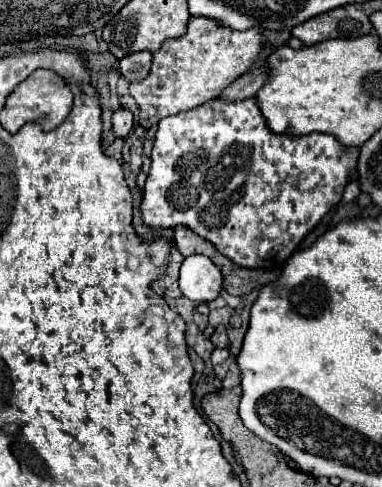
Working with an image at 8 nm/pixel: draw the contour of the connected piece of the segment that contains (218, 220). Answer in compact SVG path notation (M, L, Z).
M218 97L206 105L200 105L194 111L172 115L158 123L156 141L154 141L154 149L152 149L152 165L150 165L150 173L146 177L146 187L142 191L142 205L140 205L142 217L144 217L144 223L148 223L152 227L176 227L178 223L190 227L194 233L198 233L200 237L210 241L222 255L232 259L238 267L282 269L282 265L298 249L302 239L340 201L344 187L350 181L350 175L358 169L358 153L360 153L358 147L344 147L332 135L326 135L326 133L310 133L304 137L296 137L296 135L278 135L278 133L270 131L270 127L266 125L266 119L262 117L262 111L256 103L256 97L248 97L242 101L226 101L226 99Z

